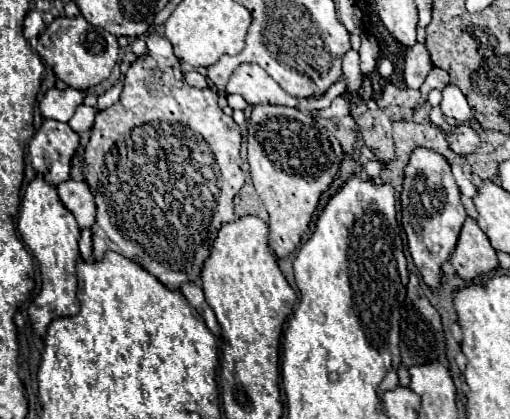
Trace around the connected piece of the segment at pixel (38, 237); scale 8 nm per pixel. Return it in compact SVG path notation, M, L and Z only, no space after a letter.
M36 175L30 185L26 187L24 201L20 207L18 217L18 231L24 239L24 243L32 249L42 275L42 289L38 297L30 303L28 315L34 325L34 331L44 337L48 323L60 315L76 315L78 299L76 299L76 259L80 257L78 251L78 239L80 239L80 227L74 219L74 215L62 205L56 187L50 185L44 175Z

